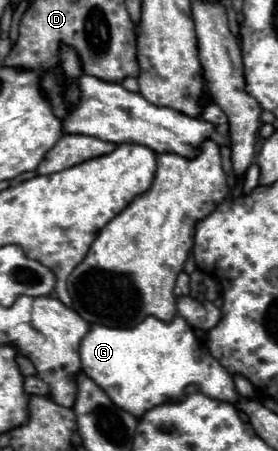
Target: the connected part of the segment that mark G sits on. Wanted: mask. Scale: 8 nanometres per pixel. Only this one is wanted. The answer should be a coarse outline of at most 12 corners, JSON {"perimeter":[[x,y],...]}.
{"perimeter":[[183,317],[93,325],[83,373],[133,417],[185,387],[237,403]]}

